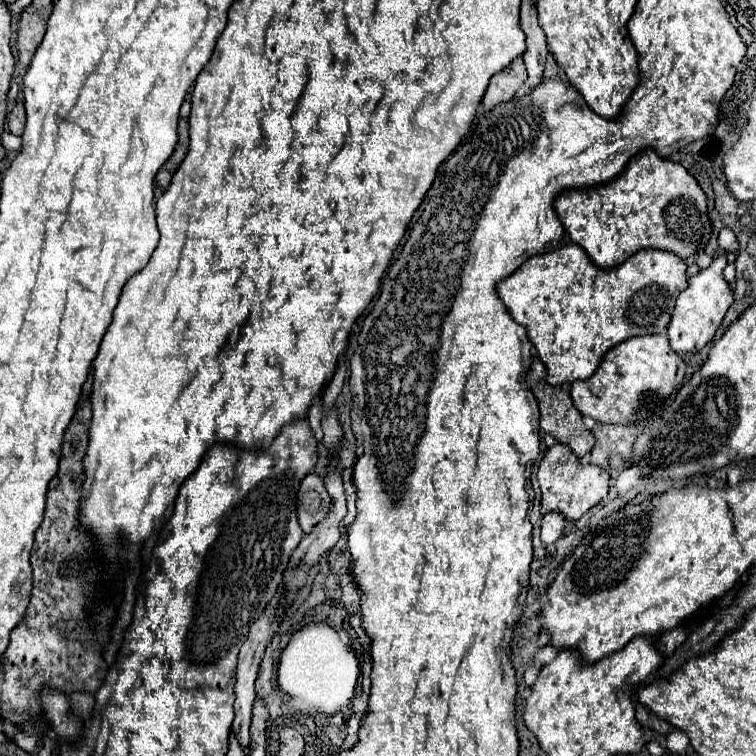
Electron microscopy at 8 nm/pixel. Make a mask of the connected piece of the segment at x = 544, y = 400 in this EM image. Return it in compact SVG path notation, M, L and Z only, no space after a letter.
M532 357L532 367L530 367L528 375L526 375L526 385L532 389L532 393L534 393L536 401L538 401L538 407L540 407L540 429L544 433L552 435L556 441L568 445L576 457L582 457L584 453L588 453L594 447L594 435L584 427L582 415L574 407L574 403L570 399L570 393L566 393L562 387L548 385L544 377L546 377L544 363L538 357Z

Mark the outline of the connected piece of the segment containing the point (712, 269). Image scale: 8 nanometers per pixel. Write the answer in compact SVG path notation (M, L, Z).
M724 253L718 255L708 269L702 269L698 275L690 277L688 287L678 295L676 309L674 309L670 325L668 325L670 347L676 353L698 353L708 341L712 341L726 311L732 307L732 303L734 303L732 289L728 287L726 279L722 277L726 263L728 263L726 255Z

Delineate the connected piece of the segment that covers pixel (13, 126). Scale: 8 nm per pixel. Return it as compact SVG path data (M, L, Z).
M16 101L12 111L10 111L10 117L8 117L8 127L14 135L22 135L22 129L24 129L24 123L26 123L26 115L24 115L24 103L22 101Z

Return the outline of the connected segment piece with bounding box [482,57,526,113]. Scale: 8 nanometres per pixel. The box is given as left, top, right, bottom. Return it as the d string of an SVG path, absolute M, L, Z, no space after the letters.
M518 57L510 63L510 67L506 67L502 73L492 77L486 95L482 99L484 111L490 113L496 105L510 101L516 95L516 91L524 85L524 81L526 81L526 67L524 61Z

